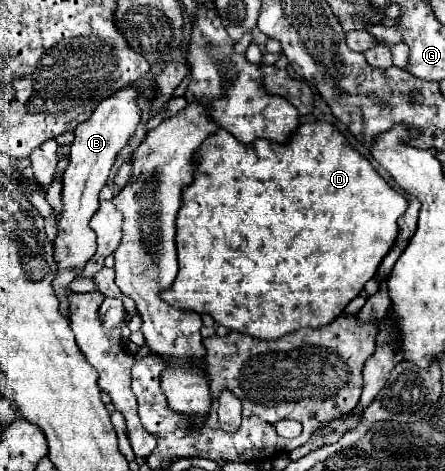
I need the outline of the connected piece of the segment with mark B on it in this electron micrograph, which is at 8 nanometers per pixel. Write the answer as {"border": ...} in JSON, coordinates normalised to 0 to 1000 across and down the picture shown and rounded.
{"border":[[[281,185],[231,210],[200,257],[173,265],[169,295],[160,304],[155,350],[142,367],[142,401],[137,401],[137,431],[142,448],[128,469],[128,499],[119,507],[119,546],[133,571],[164,571],[173,584],[191,567],[191,558],[213,537],[213,495],[200,482],[204,461],[222,444],[222,406],[240,389],[245,363],[263,325],[285,308],[290,291],[303,282],[312,265],[317,231],[312,231],[312,202],[303,189]]]}

